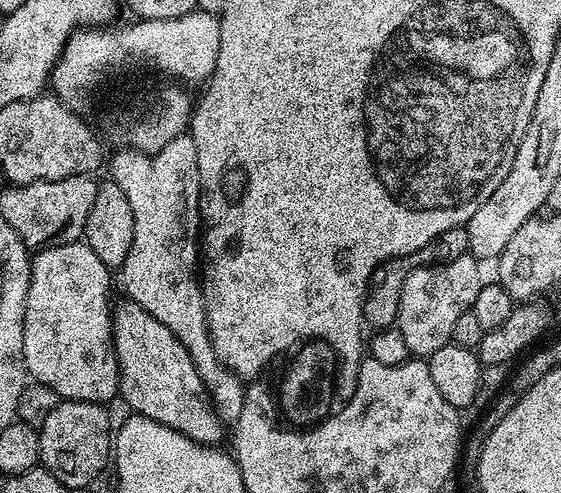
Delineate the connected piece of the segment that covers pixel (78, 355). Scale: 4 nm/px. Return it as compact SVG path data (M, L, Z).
M84 241L46 245L34 255L37 256L34 257L33 264L30 262L27 267L29 284L25 287L25 312L20 312L19 315L23 323L23 353L21 354L21 360L25 362L28 378L34 383L47 385L62 400L78 399L79 401L104 404L109 401L105 399L111 398L112 395L116 396L119 391L117 361L111 346L111 302L109 303L108 297L105 296L105 290L109 287L110 268L106 267L103 261L99 261L99 257L95 257L95 253L90 249L88 243Z

